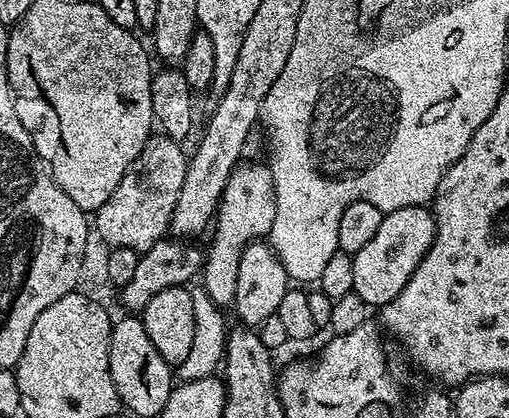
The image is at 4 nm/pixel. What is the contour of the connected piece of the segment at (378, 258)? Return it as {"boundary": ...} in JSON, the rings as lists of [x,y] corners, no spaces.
{"boundary":[[[426,205],[400,207],[385,214],[380,223],[380,231],[376,231],[370,242],[364,243],[364,247],[353,254],[353,293],[360,295],[360,299],[364,299],[364,303],[371,307],[392,303],[392,299],[396,299],[396,295],[404,291],[408,279],[412,279],[416,267],[420,267],[424,255],[428,255],[435,232],[434,215]]]}

